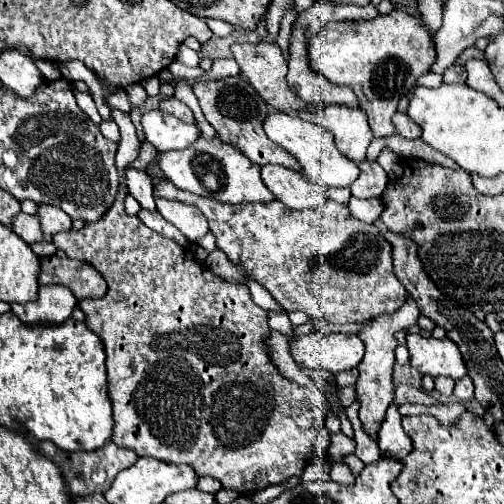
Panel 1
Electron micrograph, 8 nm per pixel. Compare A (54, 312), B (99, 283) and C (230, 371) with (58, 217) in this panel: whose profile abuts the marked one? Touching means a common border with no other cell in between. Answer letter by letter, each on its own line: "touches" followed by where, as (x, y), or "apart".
A: apart
B: apart
C: touches (61, 230)

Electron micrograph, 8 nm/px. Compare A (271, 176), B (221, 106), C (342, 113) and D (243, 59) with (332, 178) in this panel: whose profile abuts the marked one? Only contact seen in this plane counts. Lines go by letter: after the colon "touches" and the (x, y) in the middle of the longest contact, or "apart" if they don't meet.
A: touches (315, 182)
B: touches (276, 142)
C: touches (330, 134)
D: touches (284, 112)

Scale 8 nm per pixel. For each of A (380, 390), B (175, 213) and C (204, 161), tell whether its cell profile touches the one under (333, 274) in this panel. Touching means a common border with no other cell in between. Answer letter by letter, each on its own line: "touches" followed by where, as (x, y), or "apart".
A: touches (387, 313)
B: touches (188, 204)
C: touches (215, 198)

